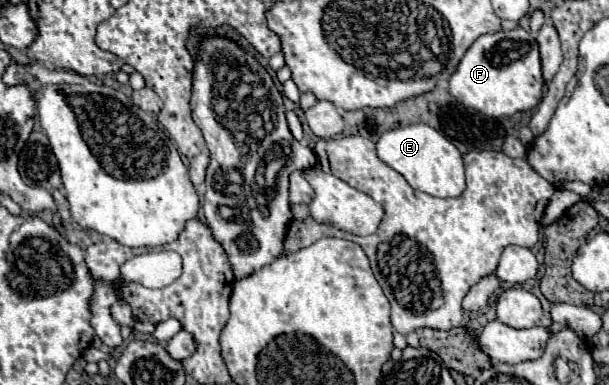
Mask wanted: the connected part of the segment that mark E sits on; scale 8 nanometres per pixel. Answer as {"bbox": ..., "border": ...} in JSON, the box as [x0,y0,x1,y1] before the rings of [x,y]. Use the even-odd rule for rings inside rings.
{"bbox":[376,123,464,197],"border":[[[424,123],[388,129],[376,143],[378,159],[400,173],[410,187],[432,197],[458,197],[464,191],[464,163],[462,153],[436,129]]]}

